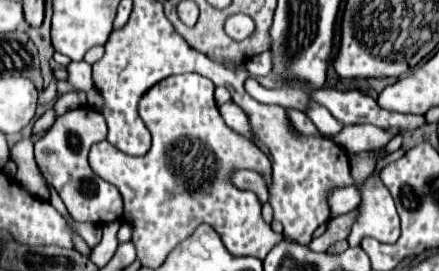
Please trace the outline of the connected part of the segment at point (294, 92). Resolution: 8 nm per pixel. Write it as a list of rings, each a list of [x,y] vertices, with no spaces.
[[[252,77],[246,81],[246,93],[250,97],[258,99],[258,103],[274,103],[274,105],[282,105],[286,109],[298,109],[304,113],[310,105],[310,95],[298,87],[286,85],[280,89],[266,89]]]

